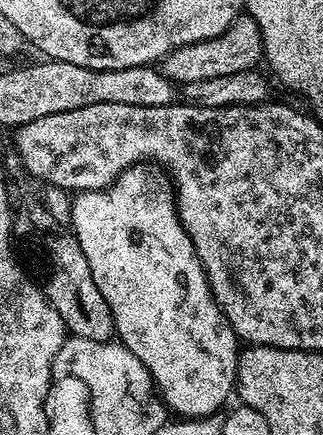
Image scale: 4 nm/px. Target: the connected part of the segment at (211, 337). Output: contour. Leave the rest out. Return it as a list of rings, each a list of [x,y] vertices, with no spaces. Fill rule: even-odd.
[[[139,166],[130,167],[109,187],[79,192],[73,198],[70,230],[86,255],[94,285],[106,297],[116,326],[115,338],[146,365],[165,407],[185,419],[215,415],[234,395],[238,340],[212,296],[204,266],[176,212],[173,192],[167,186],[148,187],[148,175],[140,170]]]

